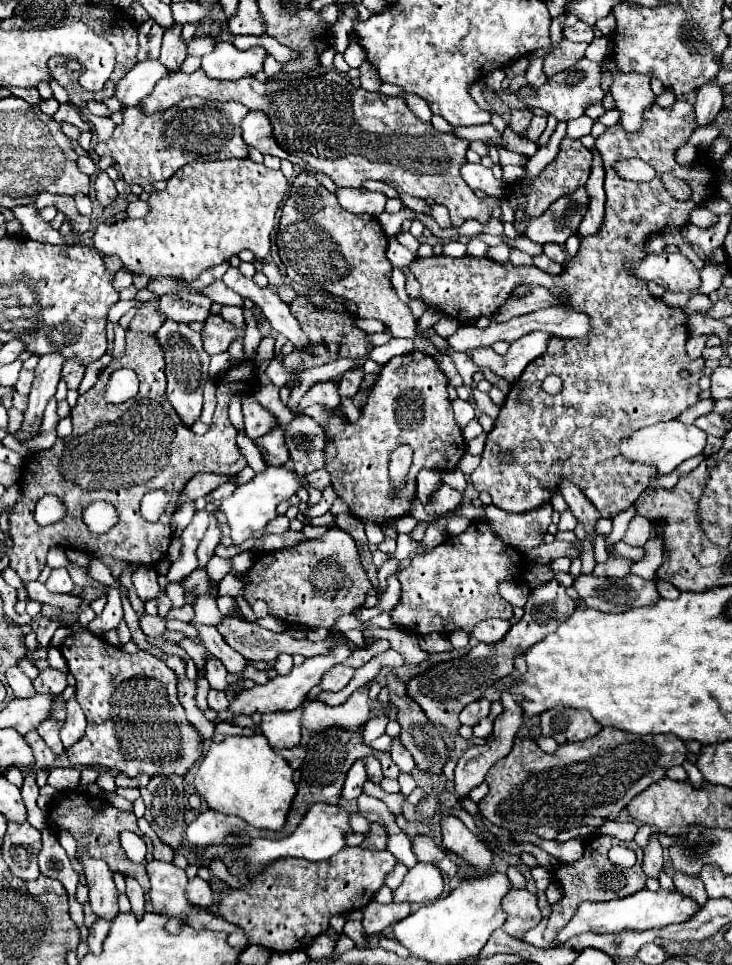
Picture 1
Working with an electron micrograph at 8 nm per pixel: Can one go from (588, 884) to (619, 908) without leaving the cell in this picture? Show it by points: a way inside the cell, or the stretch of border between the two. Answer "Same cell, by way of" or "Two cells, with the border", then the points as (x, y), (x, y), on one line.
Two cells, with the border (571, 921), (571, 918), (576, 914), (578, 907), (583, 902), (621, 899), (629, 897), (640, 891), (640, 889), (645, 888)

